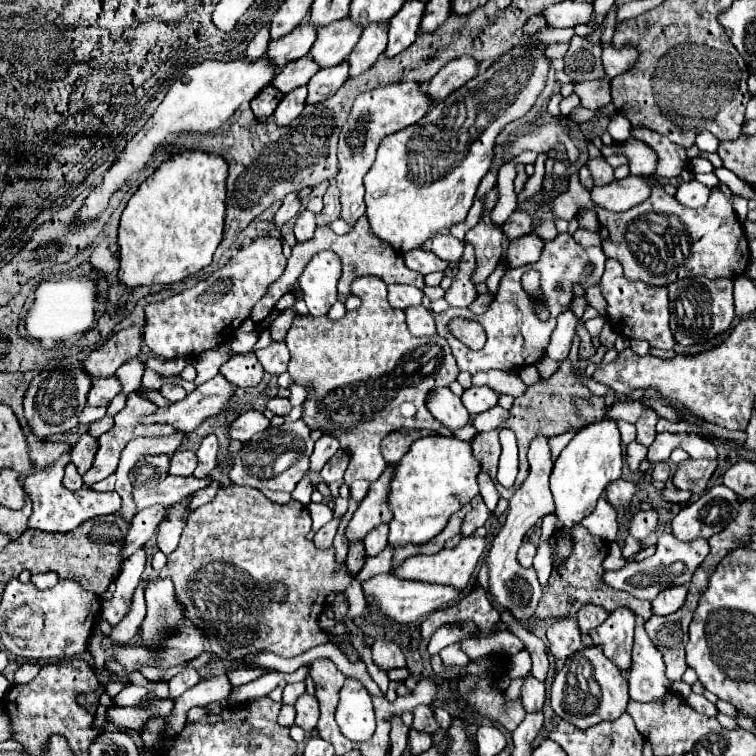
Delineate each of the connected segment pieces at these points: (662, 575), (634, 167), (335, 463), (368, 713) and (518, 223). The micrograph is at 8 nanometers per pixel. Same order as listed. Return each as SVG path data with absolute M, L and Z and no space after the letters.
M664 533L656 543L656 553L644 561L630 561L618 571L606 571L602 575L602 581L610 587L616 587L620 591L628 591L630 595L646 601L654 601L660 591L674 587L674 585L688 585L694 571L702 565L702 561L708 555L708 541L696 539L690 543L678 543L678 539L672 533Z
M634 139L626 141L622 145L602 147L600 153L602 153L602 157L608 157L612 153L624 153L630 159L630 173L634 173L634 175L654 175L656 165L658 165L656 153L642 141L634 141Z
M338 449L338 451L336 451L332 457L330 457L330 461L326 463L326 467L320 471L322 479L324 479L326 483L340 481L340 479L344 477L344 471L346 471L346 467L348 467L348 461L350 461L348 451Z
M346 679L346 685L340 691L336 721L350 741L366 741L372 737L372 701L360 681Z
M514 211L514 213L510 215L510 219L502 225L504 235L506 235L508 239L516 239L516 237L528 235L528 233L534 231L534 227L536 227L536 219L534 219L532 215L518 213L518 211Z

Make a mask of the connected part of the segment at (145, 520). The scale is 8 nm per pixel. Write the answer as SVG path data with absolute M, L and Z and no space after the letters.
M154 505L154 507L138 511L138 515L130 521L130 531L126 535L126 547L122 547L122 559L128 559L132 553L144 547L152 535L156 535L158 523L164 519L164 511L166 507L162 505Z

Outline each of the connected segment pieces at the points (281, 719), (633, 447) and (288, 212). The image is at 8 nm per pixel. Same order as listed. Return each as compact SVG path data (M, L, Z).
M282 705L280 715L278 715L278 725L282 725L282 727L292 727L292 725L294 725L294 717L296 717L294 707L292 707L292 705Z
M632 441L626 449L626 463L632 471L637 472L640 463L647 458L647 447Z
M298 193L288 195L288 197L284 199L284 203L282 203L282 207L278 209L276 217L274 217L276 227L282 227L286 221L290 221L292 217L296 217L298 211L300 211L300 205L302 205L302 203L300 203L300 199L298 199Z

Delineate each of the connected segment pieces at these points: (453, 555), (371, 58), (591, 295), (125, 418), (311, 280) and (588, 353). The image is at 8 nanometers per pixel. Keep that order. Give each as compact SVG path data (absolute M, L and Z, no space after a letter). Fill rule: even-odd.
M468 537L468 539L462 539L454 549L442 549L434 555L416 555L412 559L406 559L402 563L402 567L398 567L396 577L400 577L400 579L420 579L420 581L426 581L426 583L452 585L458 591L462 591L468 585L484 549L486 549L484 537Z
M372 23L364 27L364 33L358 45L350 53L350 77L364 73L372 67L378 57L384 53L388 43L388 25L386 23Z
M594 285L594 287L590 287L590 289L586 291L586 301L588 301L588 305L592 305L600 315L604 315L604 311L606 311L606 301L604 301L598 285Z
M136 391L128 395L126 407L114 417L114 427L112 427L110 431L106 431L106 433L98 439L100 447L98 447L98 453L96 453L94 465L92 465L92 469L86 471L84 477L82 477L86 487L90 487L90 485L94 485L94 483L98 483L98 481L102 481L102 479L106 479L108 475L112 475L112 473L116 471L116 465L118 465L120 453L122 453L122 449L126 447L128 441L132 441L132 439L136 439L136 437L142 437L142 435L146 435L146 437L154 437L154 435L170 435L170 433L176 431L176 429L170 427L170 425L142 425L142 423L140 423L140 417L150 415L150 413L154 413L156 409L158 409L156 405L152 405L152 403L146 401L146 399L142 399Z
M322 251L312 257L304 273L298 279L298 285L304 293L310 315L326 315L328 309L336 303L336 283L342 273L340 257L334 251Z
M582 319L578 321L576 333L582 337L582 343L580 343L580 359L588 359L588 357L592 357L592 355L596 353L596 349L594 349L594 345L592 345L592 341L590 341L590 333L586 331Z

